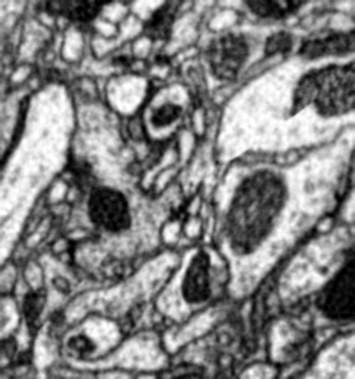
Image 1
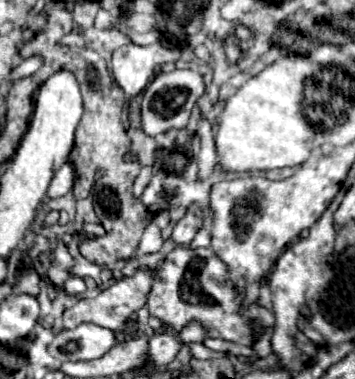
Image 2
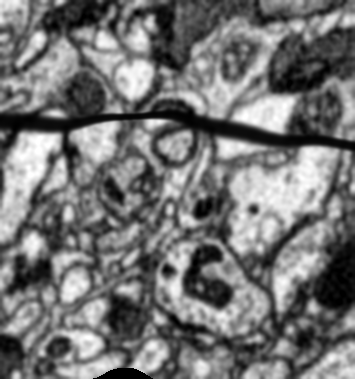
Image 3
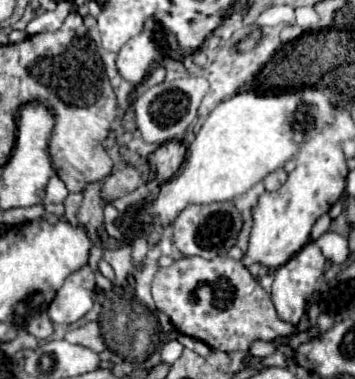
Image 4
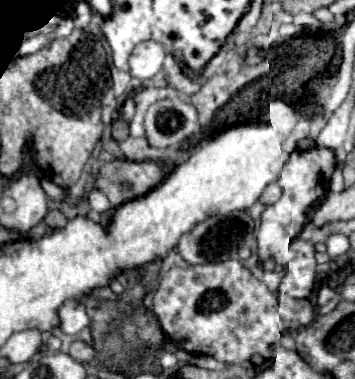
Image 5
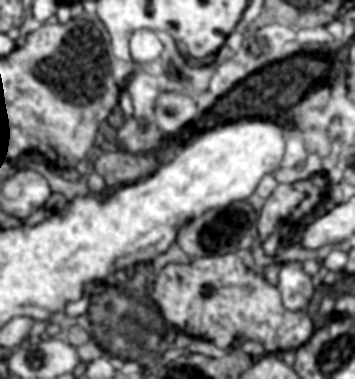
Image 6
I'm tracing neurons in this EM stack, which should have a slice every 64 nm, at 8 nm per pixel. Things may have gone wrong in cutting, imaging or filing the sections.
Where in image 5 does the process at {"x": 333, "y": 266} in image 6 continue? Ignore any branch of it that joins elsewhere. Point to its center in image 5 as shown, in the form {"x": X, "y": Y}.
{"x": 337, "y": 246}

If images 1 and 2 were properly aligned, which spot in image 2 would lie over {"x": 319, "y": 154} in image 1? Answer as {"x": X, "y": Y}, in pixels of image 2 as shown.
{"x": 317, "y": 169}

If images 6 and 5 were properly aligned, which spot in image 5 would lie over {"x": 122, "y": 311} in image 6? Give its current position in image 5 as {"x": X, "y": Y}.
{"x": 122, "y": 326}

